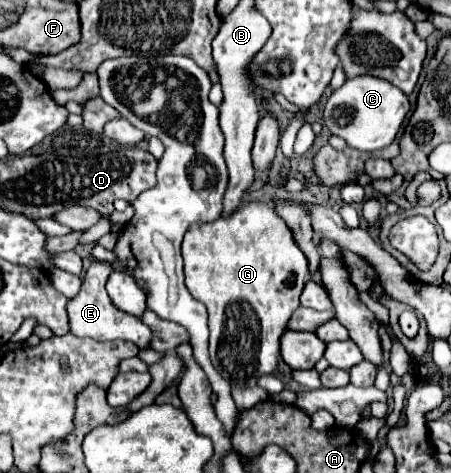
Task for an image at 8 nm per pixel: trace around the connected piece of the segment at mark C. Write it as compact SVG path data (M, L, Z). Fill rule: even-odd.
M362 75L362 77L348 79L338 91L330 95L324 109L324 125L330 129L332 135L342 137L348 147L372 153L376 149L388 147L396 139L408 111L410 111L410 101L398 87L386 83L384 79ZM340 115L348 117L346 127L338 125Z

